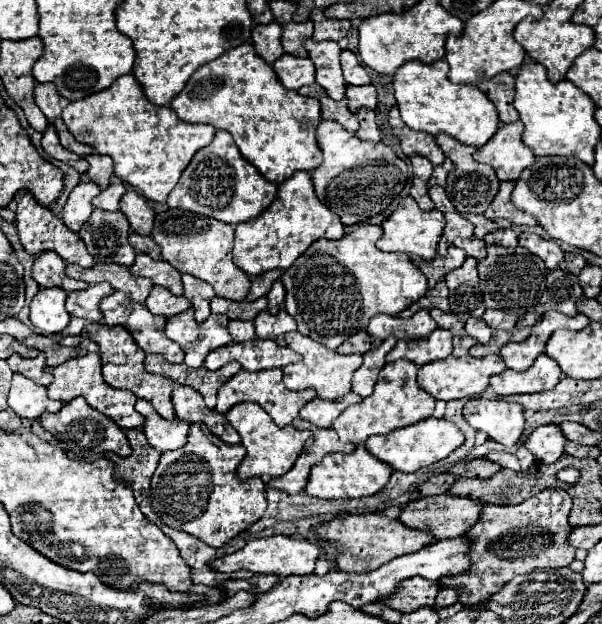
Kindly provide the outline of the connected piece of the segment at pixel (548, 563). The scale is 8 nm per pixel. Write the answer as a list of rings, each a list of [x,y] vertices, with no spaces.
[[[548,488],[516,506],[486,504],[480,512],[480,520],[468,532],[468,538],[472,540],[472,568],[462,576],[440,580],[440,586],[462,588],[460,602],[468,606],[492,596],[518,574],[570,566],[576,548],[568,544],[568,534],[572,532],[568,514],[570,496],[556,488]]]

